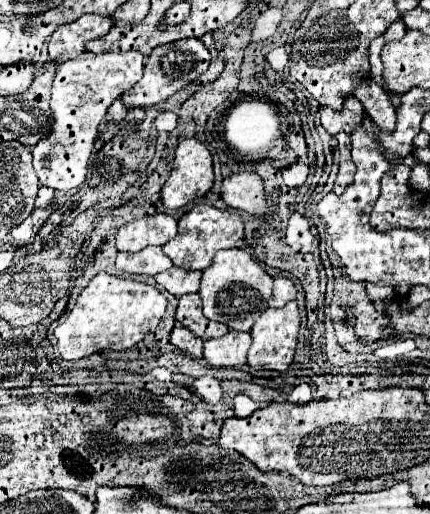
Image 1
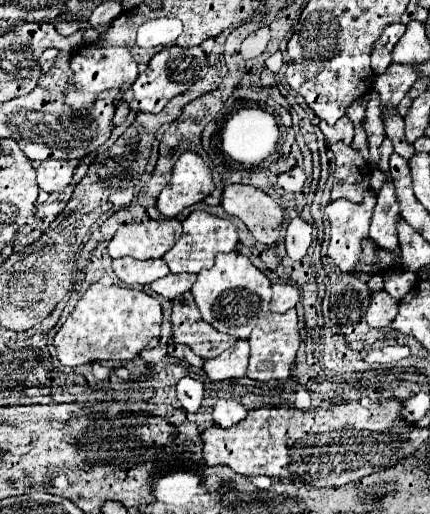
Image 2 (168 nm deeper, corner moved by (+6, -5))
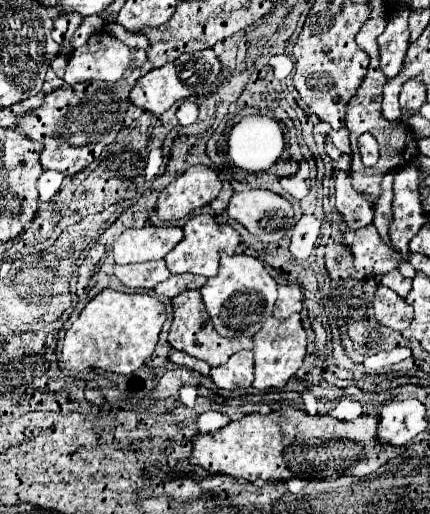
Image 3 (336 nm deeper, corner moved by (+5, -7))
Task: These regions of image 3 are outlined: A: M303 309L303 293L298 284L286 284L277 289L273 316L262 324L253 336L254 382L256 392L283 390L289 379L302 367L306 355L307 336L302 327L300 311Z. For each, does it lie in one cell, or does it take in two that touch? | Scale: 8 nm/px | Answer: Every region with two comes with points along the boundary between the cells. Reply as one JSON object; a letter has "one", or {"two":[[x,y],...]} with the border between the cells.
{"A":{"two":[[299,313],[293,313],[287,318],[272,316]]}}

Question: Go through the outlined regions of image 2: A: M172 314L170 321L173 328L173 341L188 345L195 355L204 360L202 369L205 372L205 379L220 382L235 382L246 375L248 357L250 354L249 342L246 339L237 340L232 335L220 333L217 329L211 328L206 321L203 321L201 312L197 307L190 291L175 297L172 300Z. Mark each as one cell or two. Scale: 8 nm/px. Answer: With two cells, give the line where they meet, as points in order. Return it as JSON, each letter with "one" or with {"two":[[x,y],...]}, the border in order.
{"A":{"two":[[237,341],[219,354],[204,360]]}}

